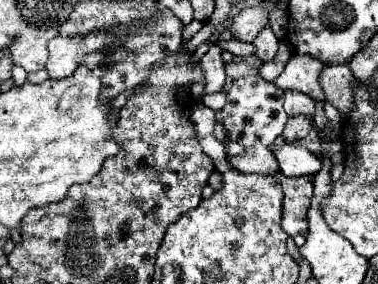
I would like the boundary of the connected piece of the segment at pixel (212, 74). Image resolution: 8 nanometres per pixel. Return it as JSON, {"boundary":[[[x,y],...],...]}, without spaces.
{"boundary":[[[210,45],[208,53],[200,59],[198,65],[200,65],[202,73],[204,73],[204,81],[206,81],[204,89],[206,89],[206,93],[222,91],[226,75],[224,75],[224,61],[220,57],[220,49],[216,45]]]}

